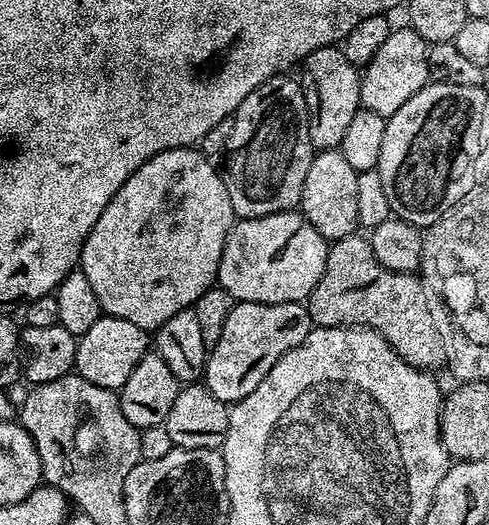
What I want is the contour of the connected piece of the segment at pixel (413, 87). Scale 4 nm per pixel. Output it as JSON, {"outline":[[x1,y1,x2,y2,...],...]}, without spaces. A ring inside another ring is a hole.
{"outline":[[410,26,396,27,385,38,381,50,373,54,373,58,365,66,361,79,362,107,381,114,384,118,397,114,413,94,417,94,432,79,429,58,427,57,428,43,418,36]]}

